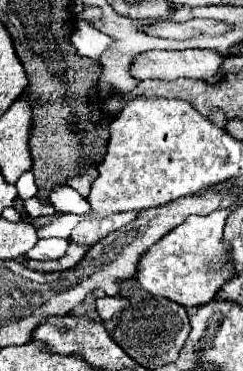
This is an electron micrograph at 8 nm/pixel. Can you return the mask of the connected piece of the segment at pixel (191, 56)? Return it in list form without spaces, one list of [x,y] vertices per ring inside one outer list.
[[[185,49],[185,51],[147,51],[133,61],[131,75],[143,79],[201,79],[215,85],[221,81],[221,65],[225,55],[213,49]]]

